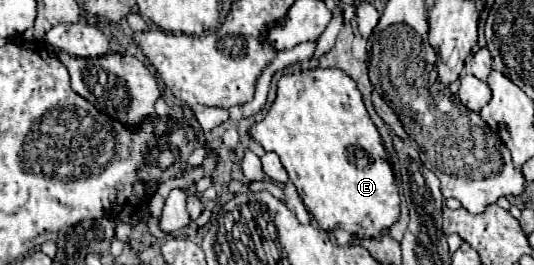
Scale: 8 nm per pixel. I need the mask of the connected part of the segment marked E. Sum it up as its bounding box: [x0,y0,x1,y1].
[249,69,399,237]

